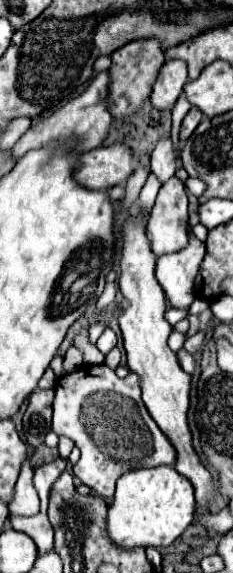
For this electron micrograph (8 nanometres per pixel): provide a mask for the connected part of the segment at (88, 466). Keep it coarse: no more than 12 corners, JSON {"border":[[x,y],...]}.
{"border":[[134,372],[58,380],[52,432],[82,452],[74,476],[102,498],[132,468],[172,466]]}

